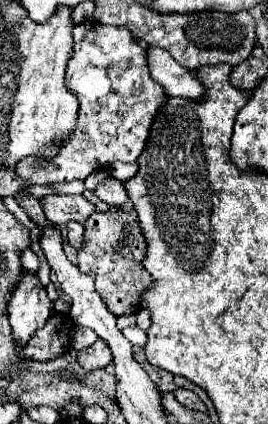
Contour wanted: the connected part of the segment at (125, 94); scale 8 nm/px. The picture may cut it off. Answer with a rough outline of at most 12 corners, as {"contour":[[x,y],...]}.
{"contour":[[75,25],[81,105],[31,185],[135,163],[169,97],[125,27]]}

